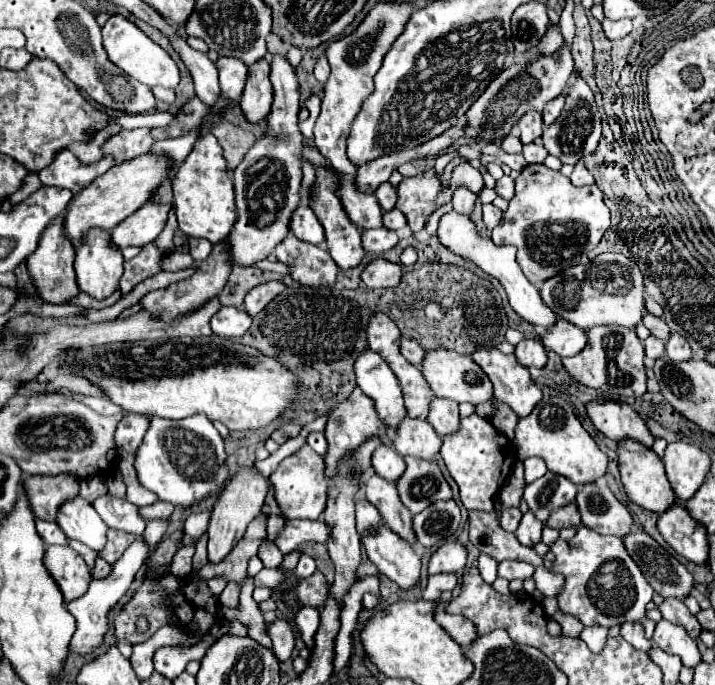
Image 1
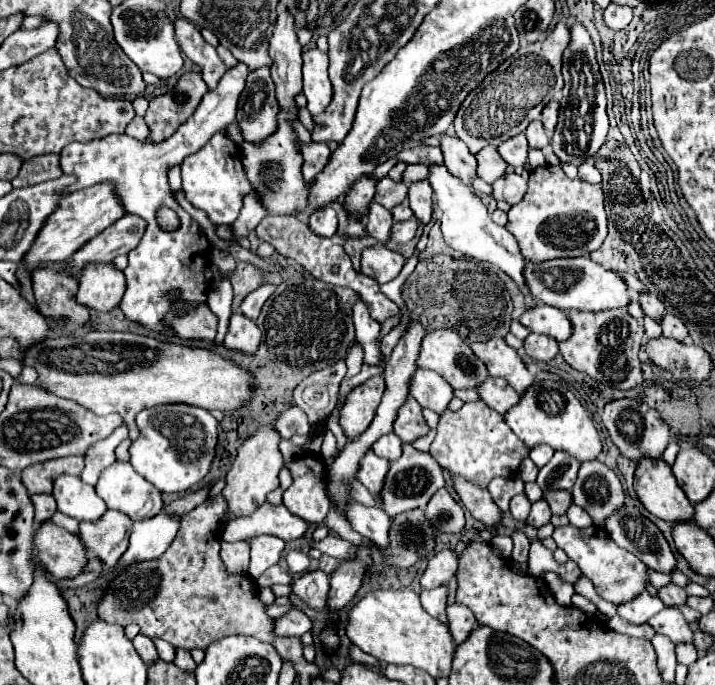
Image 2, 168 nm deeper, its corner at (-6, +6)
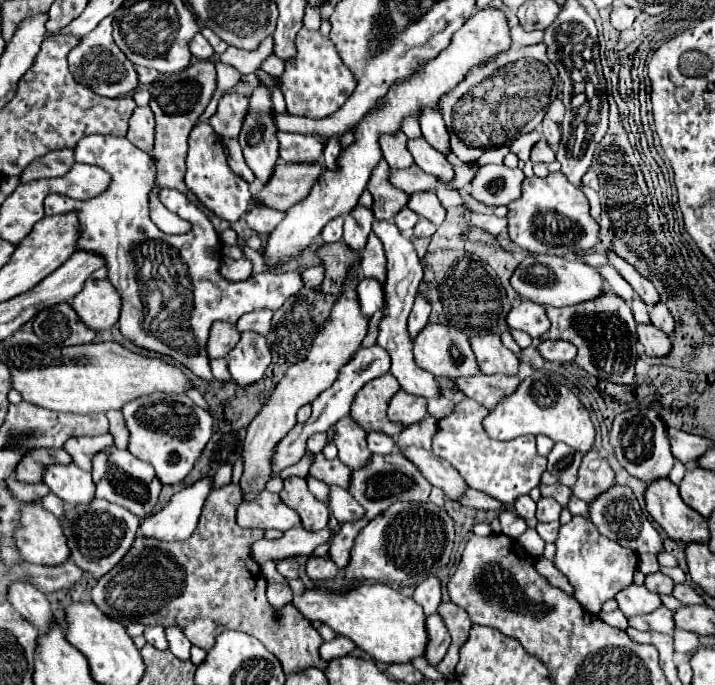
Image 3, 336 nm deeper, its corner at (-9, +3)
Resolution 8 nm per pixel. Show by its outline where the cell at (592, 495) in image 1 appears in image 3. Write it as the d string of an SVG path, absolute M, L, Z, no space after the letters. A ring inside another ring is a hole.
M593 449L583 455L583 463L579 467L579 479L573 487L573 495L583 499L585 503L595 501L601 493L609 491L615 485L615 473L609 463Z

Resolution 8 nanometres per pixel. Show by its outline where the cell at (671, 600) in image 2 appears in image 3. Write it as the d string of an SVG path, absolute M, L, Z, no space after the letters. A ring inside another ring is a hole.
M651 573L645 579L645 587L653 593L659 593L659 595L671 595L675 589L675 583L671 577L667 577L663 573Z

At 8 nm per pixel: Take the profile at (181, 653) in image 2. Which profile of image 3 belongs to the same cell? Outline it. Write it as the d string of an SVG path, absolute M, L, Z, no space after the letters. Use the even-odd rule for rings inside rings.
M167 629L167 641L169 641L169 651L179 657L179 659L189 659L189 649L191 649L191 643L189 639L183 635L183 631L179 629Z

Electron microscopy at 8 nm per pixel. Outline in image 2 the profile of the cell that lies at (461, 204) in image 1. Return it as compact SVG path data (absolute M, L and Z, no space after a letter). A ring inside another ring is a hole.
M444 134L440 136L440 150L448 170L470 186L472 178L476 176L476 158L470 154L468 146L460 138L452 134Z

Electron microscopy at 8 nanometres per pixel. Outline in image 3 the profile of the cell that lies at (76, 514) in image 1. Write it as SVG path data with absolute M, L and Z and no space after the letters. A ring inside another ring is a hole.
M75 463L47 467L43 481L49 485L51 493L55 493L69 507L89 505L95 499L95 483L91 473L81 471Z

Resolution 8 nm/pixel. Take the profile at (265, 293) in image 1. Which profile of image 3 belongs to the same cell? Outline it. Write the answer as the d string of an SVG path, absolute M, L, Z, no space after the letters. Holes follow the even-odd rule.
M259 309L259 311L251 311L247 315L243 315L237 321L237 329L239 331L257 331L261 335L265 335L269 331L269 323L271 323L273 311L269 309Z

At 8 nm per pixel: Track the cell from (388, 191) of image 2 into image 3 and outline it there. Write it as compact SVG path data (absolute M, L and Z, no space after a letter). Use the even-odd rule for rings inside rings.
M383 161L379 167L375 167L371 175L371 183L367 183L369 193L373 195L373 215L375 219L393 219L409 201L409 195L405 191L399 191L389 181L389 163Z

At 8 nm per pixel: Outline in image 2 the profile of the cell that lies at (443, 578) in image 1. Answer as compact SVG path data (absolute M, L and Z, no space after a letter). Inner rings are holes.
M438 586L434 590L422 590L420 592L420 600L424 610L434 616L436 620L440 620L442 624L446 624L446 596L448 596L448 588L446 586Z

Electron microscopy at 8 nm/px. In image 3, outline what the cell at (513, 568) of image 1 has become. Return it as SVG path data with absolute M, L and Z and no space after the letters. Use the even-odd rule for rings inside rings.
M503 509L499 515L499 521L501 521L501 529L505 535L521 535L527 529L525 521L511 509Z

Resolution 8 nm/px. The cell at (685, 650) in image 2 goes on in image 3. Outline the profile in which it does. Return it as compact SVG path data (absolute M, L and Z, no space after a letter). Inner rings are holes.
M677 629L673 639L675 639L675 651L677 653L689 653L691 655L699 649L699 637L695 633L687 633L687 631Z

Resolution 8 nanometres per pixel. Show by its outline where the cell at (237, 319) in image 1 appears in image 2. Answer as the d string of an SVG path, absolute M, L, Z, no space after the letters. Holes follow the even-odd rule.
M232 314L224 346L242 354L256 354L262 340L262 332L254 320L248 320L242 314Z

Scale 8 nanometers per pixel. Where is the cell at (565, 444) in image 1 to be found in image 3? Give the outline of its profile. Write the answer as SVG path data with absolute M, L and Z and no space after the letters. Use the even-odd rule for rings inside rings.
M537 369L531 377L521 381L511 397L503 399L493 411L489 411L483 425L485 431L499 441L509 441L521 435L547 435L555 443L567 443L583 455L589 453L595 443L595 425L589 417L589 411L581 405L575 393L559 381L559 375L545 373L543 369Z

